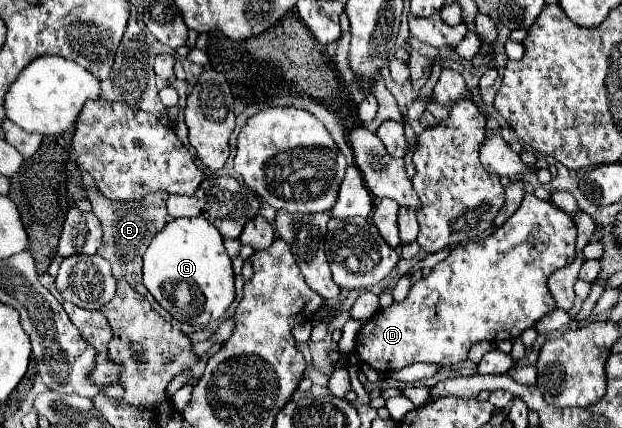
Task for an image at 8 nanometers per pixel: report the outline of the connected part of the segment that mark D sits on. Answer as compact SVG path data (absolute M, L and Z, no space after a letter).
M525 194L517 212L485 240L455 246L449 256L439 262L427 276L417 280L405 302L373 314L361 328L355 342L355 354L379 372L401 370L415 362L429 362L437 366L453 366L467 360L469 348L481 340L513 340L521 332L533 328L543 316L551 314L557 304L547 288L547 278L573 262L575 258L577 226L571 214L563 212L549 200L539 200L535 194Z

